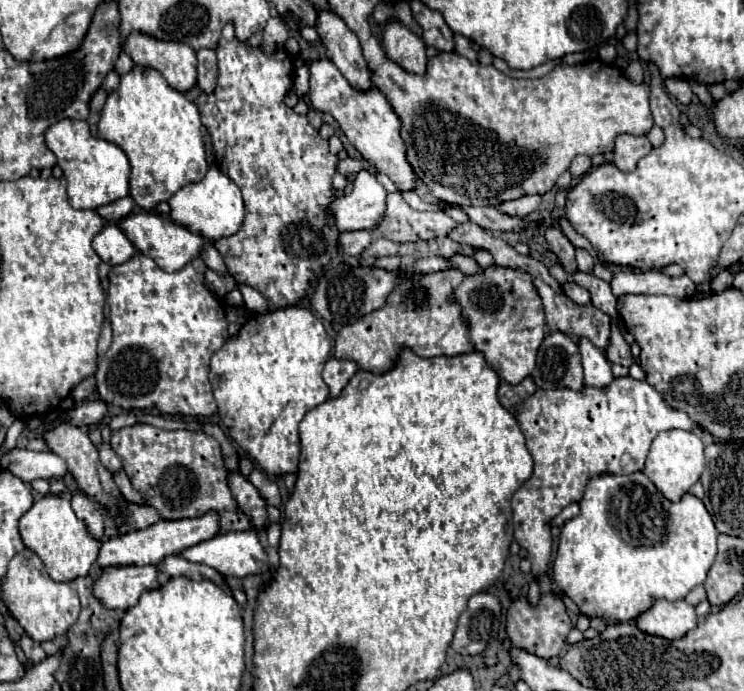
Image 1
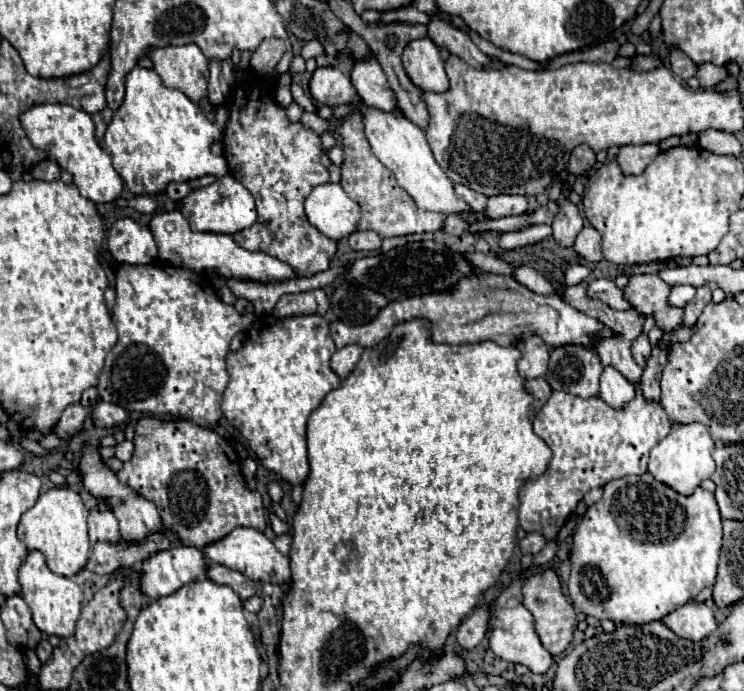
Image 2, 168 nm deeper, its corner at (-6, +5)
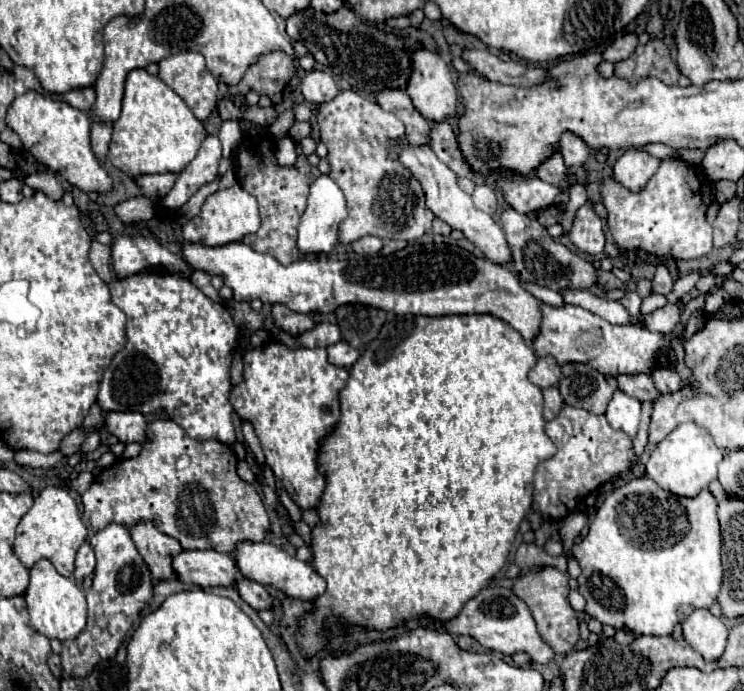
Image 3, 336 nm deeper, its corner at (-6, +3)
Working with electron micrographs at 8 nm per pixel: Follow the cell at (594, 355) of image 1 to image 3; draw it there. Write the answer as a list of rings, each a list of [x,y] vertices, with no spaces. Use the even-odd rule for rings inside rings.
[[[621,390],[613,392],[605,416],[615,430],[623,430],[623,432],[635,436],[637,428],[639,428],[639,414],[641,414],[639,400],[623,394]]]

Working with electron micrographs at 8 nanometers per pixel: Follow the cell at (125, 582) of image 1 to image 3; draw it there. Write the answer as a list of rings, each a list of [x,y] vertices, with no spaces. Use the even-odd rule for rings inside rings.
[[[183,550],[173,558],[173,574],[185,584],[233,586],[239,580],[239,570],[231,554],[217,550]]]

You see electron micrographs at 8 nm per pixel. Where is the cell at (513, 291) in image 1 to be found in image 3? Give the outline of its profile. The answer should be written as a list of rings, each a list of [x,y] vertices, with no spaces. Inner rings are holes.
[[[545,356],[545,358],[539,358],[535,368],[529,372],[529,380],[539,386],[539,388],[549,388],[549,386],[557,386],[561,378],[561,368],[559,364],[555,362],[555,358],[551,356]]]

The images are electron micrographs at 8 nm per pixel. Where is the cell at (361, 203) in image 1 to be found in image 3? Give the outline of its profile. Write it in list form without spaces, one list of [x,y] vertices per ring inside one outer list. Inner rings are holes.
[[[319,176],[313,184],[311,184],[311,192],[309,192],[309,200],[307,200],[307,208],[301,216],[301,224],[299,224],[299,240],[297,240],[297,248],[299,252],[313,252],[313,254],[327,254],[339,240],[339,226],[343,222],[343,218],[347,218],[347,206],[345,206],[345,196],[339,190],[339,186],[329,178],[329,176]]]

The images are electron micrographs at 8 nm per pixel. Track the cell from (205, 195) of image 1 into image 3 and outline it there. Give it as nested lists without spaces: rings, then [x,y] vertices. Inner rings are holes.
[[[235,184],[231,188],[221,188],[213,192],[205,200],[201,212],[183,226],[183,240],[205,244],[205,246],[223,246],[229,242],[239,242],[245,234],[257,232],[259,224],[261,218],[259,218],[257,200],[249,192],[245,192],[239,184]]]

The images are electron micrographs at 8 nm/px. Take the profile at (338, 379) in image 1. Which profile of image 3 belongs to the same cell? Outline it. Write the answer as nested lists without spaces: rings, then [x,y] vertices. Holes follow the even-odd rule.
[[[341,340],[341,342],[333,344],[333,346],[329,346],[327,348],[327,354],[329,354],[329,362],[331,364],[349,370],[357,362],[357,358],[359,358],[361,352],[357,348],[353,348],[351,344],[347,344],[347,342]]]

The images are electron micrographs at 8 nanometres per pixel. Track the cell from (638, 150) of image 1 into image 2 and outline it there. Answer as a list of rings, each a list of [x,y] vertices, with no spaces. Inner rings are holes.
[[[643,144],[643,146],[621,146],[617,154],[617,164],[623,174],[637,176],[641,174],[659,154],[657,144]]]

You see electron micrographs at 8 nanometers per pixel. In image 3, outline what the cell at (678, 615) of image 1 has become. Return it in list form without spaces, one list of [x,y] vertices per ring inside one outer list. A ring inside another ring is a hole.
[[[693,610],[683,622],[683,638],[707,660],[717,660],[727,644],[727,626],[709,610]]]

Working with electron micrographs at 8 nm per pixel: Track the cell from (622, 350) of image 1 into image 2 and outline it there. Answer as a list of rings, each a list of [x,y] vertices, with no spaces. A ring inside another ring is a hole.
[[[639,336],[637,340],[633,340],[631,350],[633,350],[635,362],[637,362],[639,366],[645,366],[647,358],[651,356],[651,344],[649,344],[649,338],[647,338],[647,336]]]

